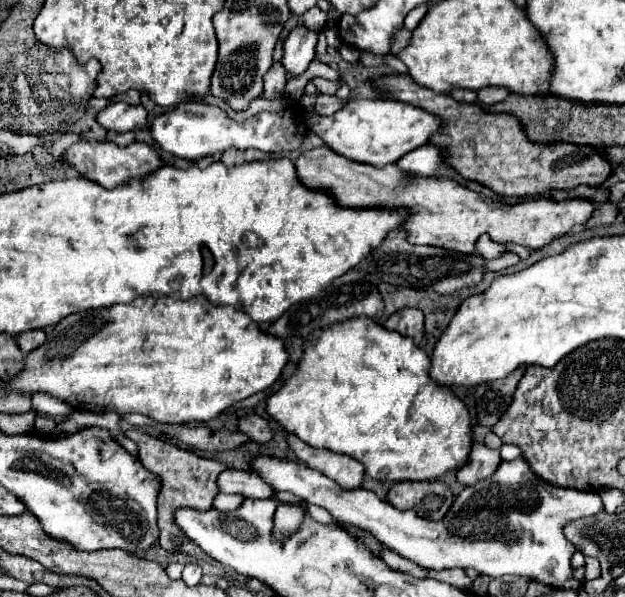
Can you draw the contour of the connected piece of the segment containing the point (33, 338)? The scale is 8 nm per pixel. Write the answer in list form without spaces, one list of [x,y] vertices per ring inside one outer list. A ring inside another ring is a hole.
[[[30,330],[30,332],[22,332],[22,336],[16,336],[16,342],[24,354],[38,348],[44,340],[46,340],[44,330]]]

